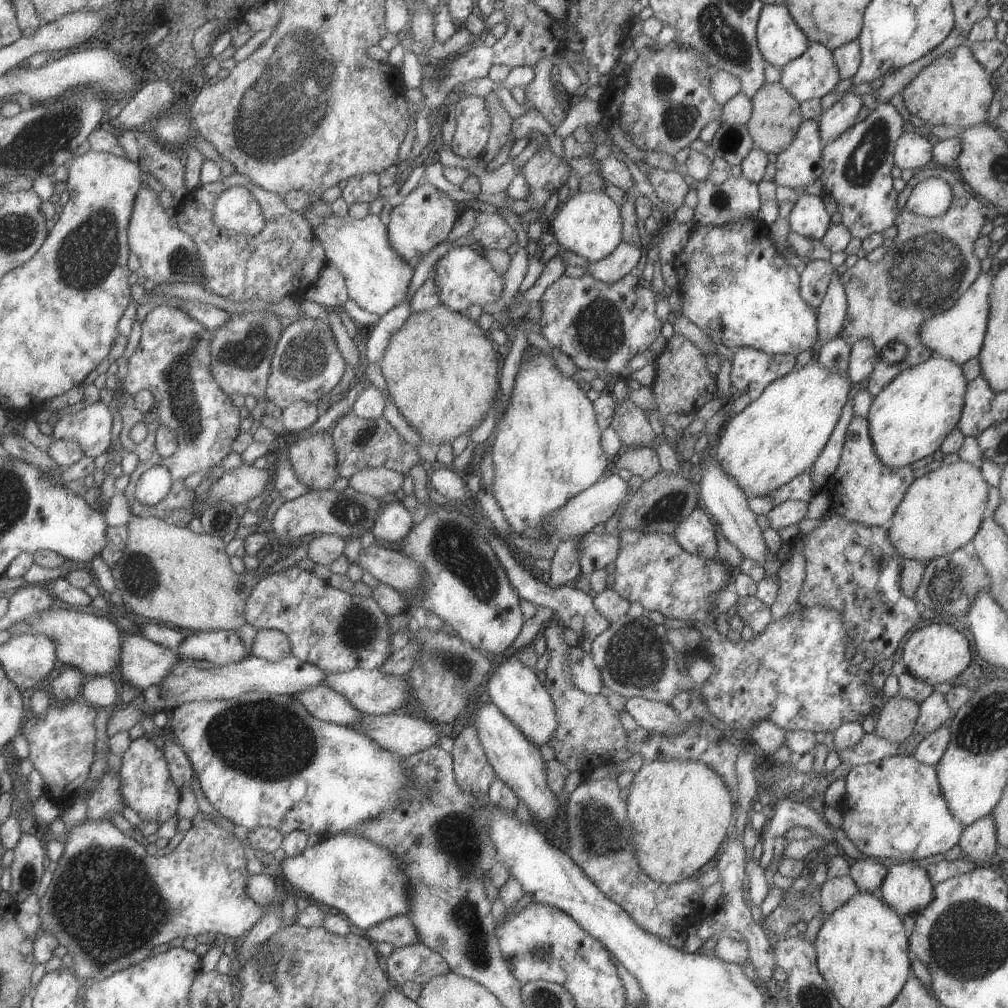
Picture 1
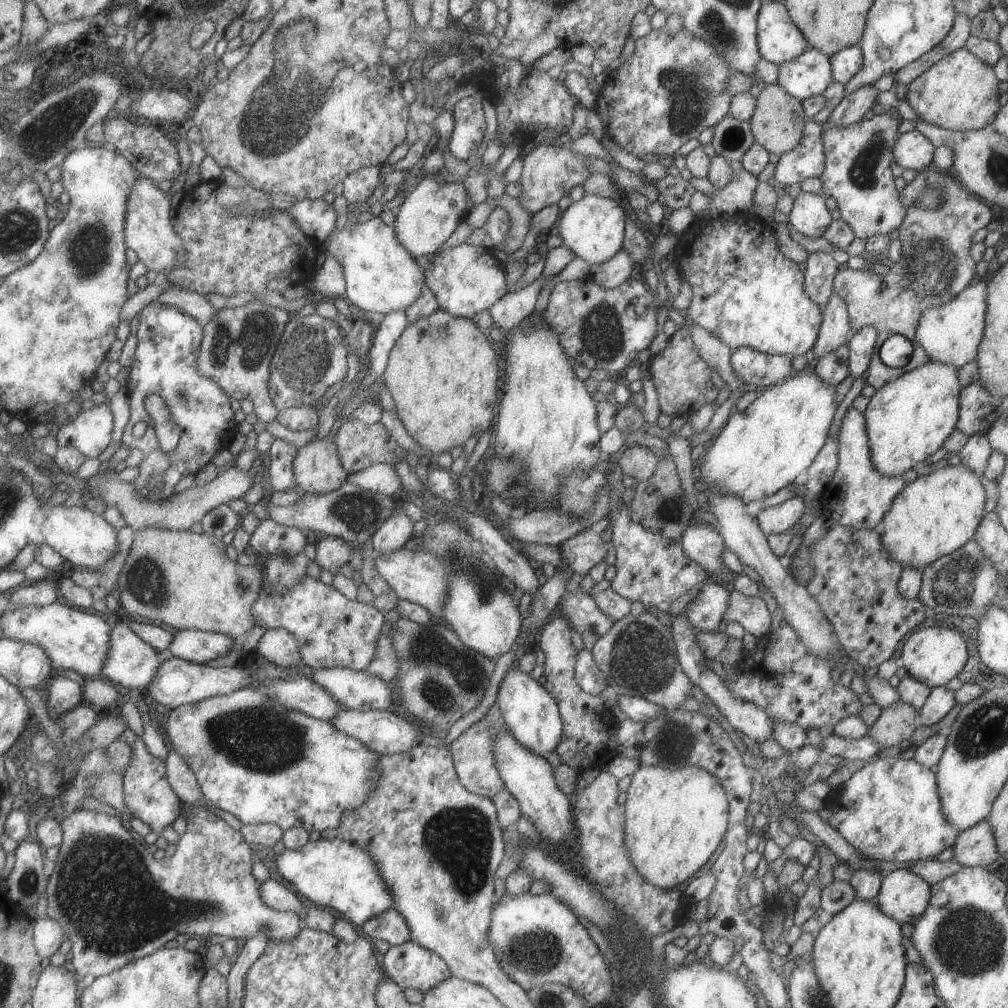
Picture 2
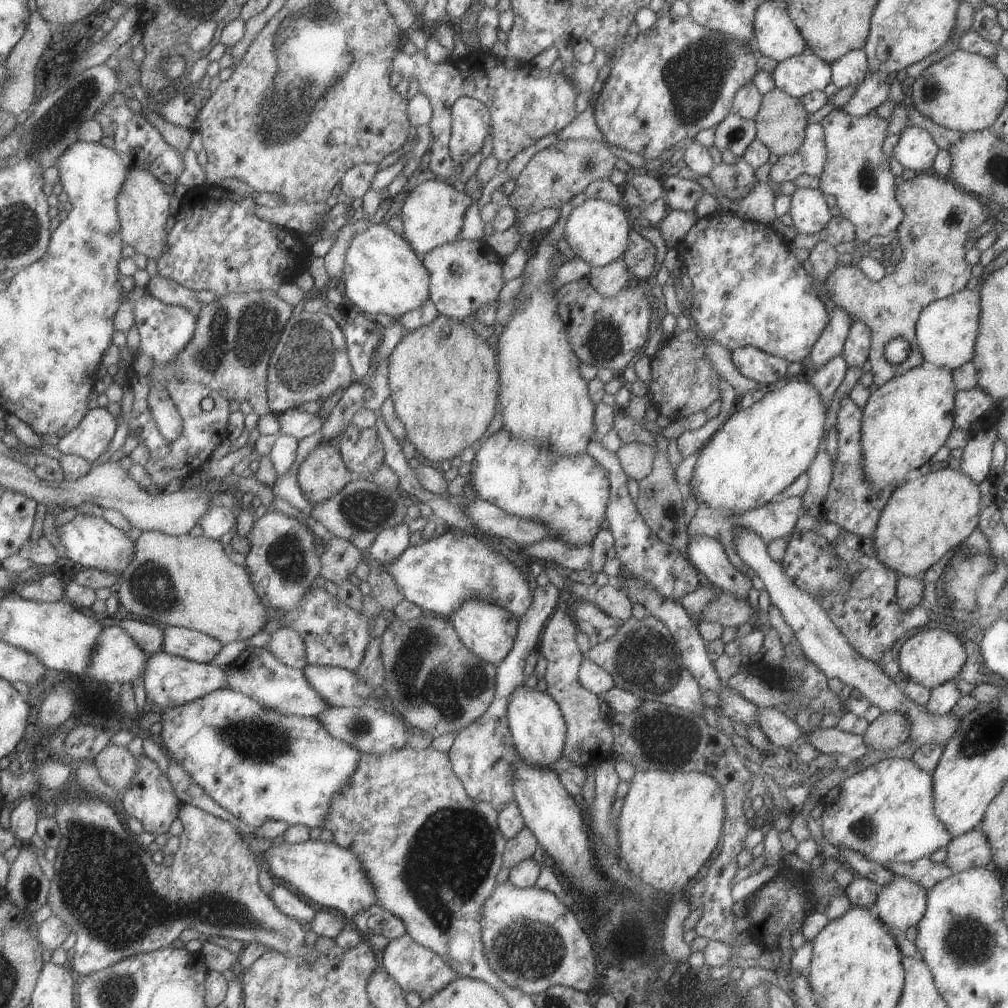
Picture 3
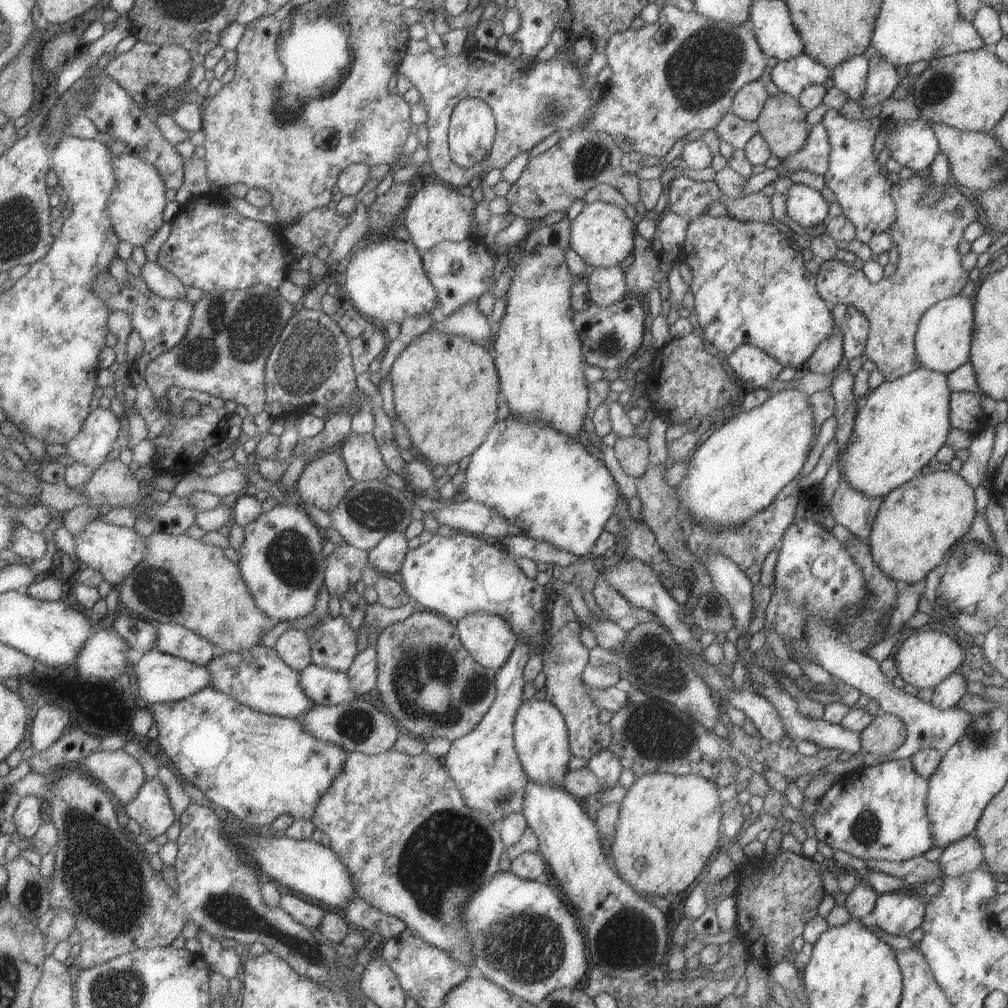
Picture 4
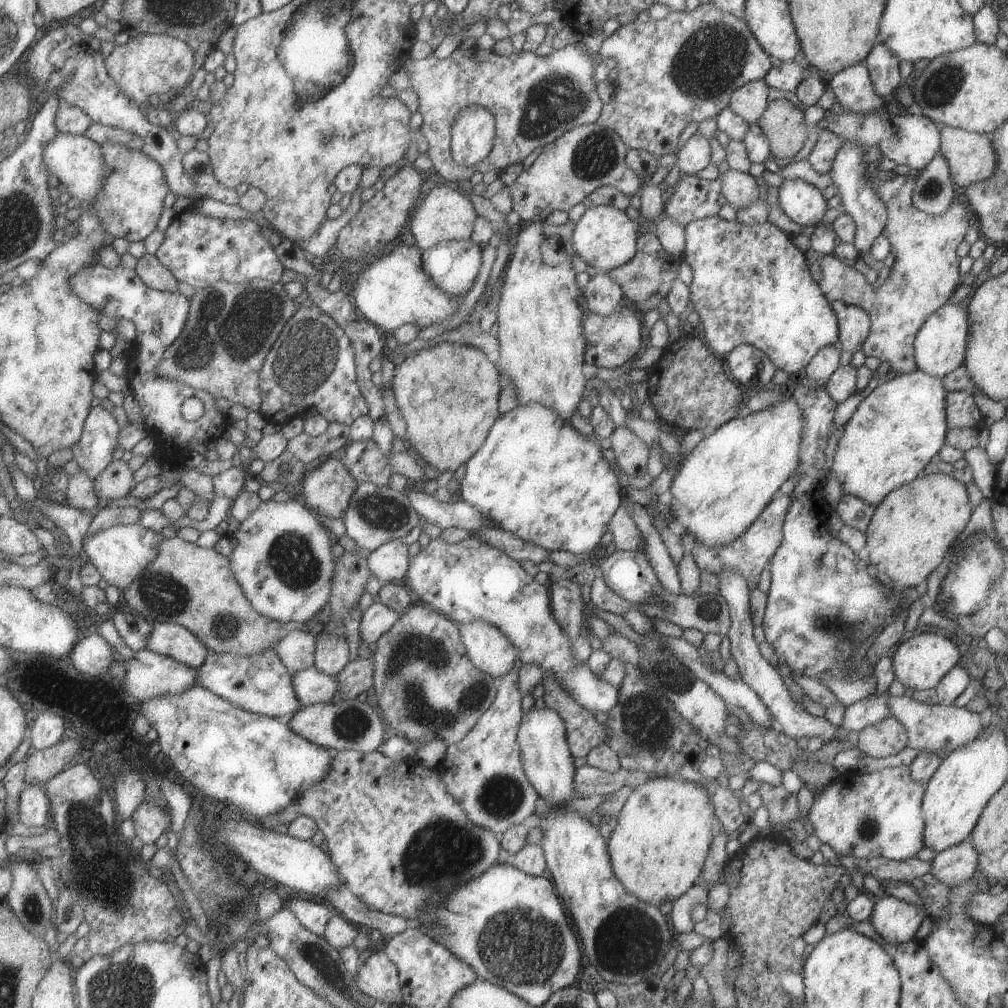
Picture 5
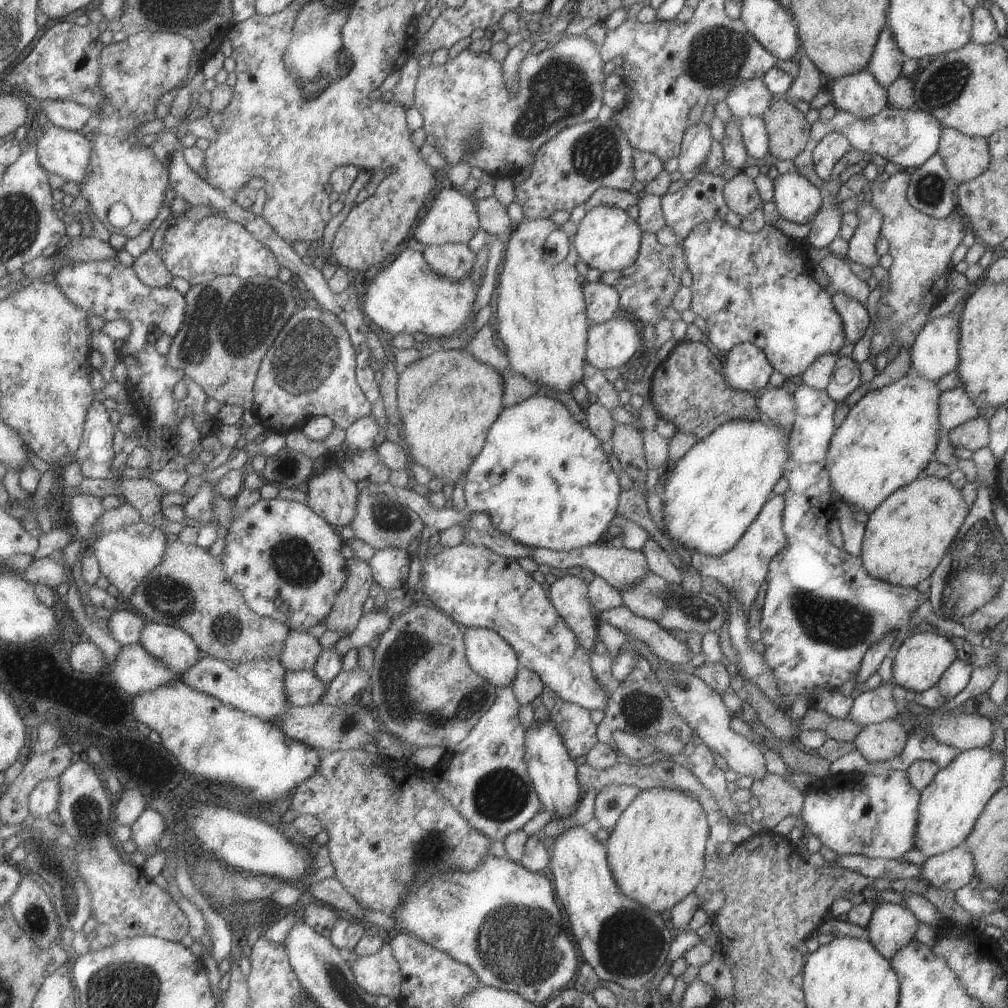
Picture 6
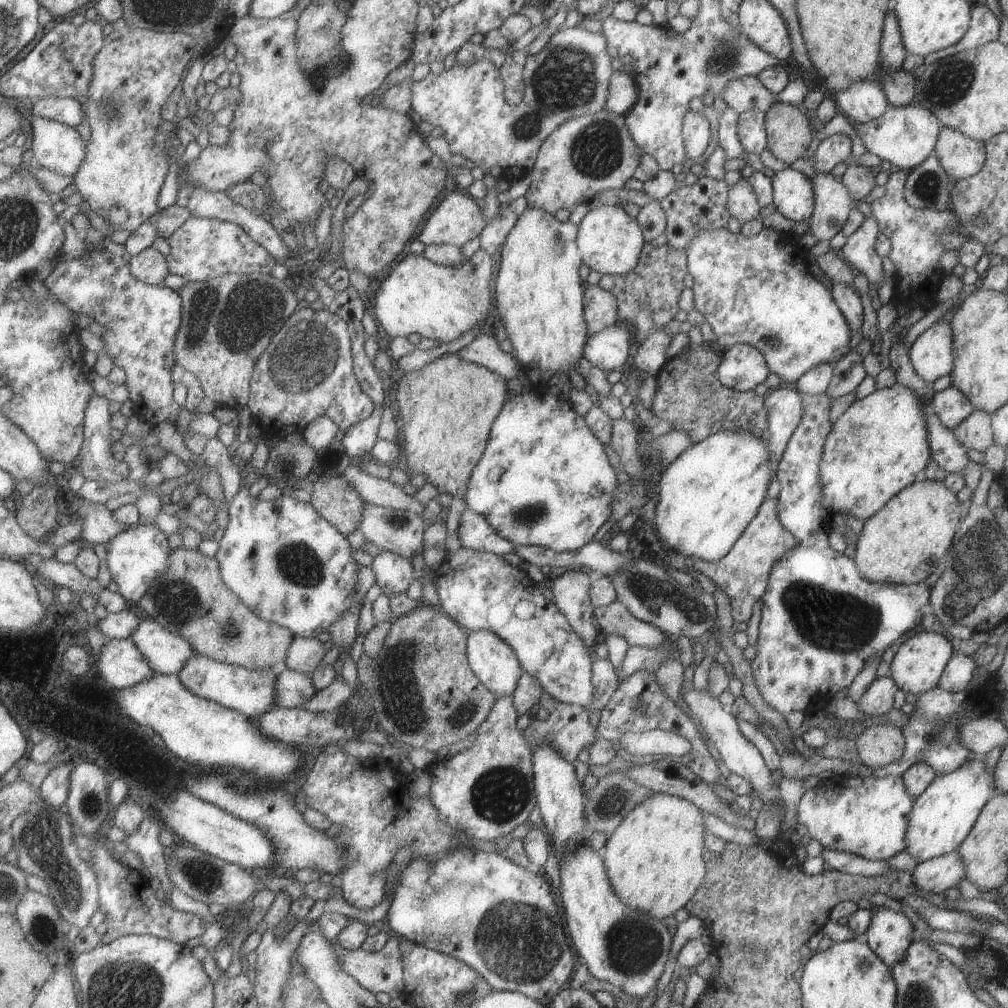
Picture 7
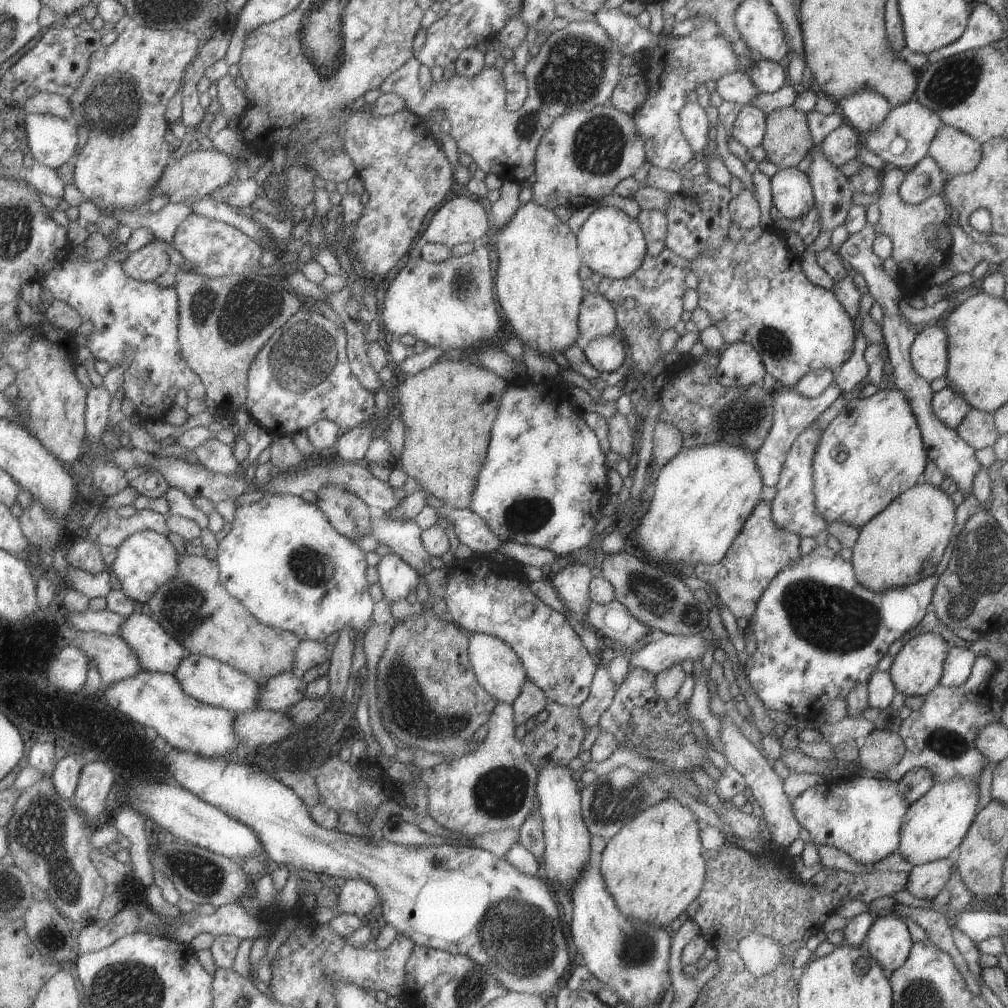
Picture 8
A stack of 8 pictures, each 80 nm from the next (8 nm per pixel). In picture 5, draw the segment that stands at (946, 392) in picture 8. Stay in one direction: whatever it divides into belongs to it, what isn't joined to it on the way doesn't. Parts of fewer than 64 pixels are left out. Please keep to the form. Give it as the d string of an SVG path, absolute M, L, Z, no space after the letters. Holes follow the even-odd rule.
M965 391L946 393L944 413L948 429L973 427L981 420L974 398Z

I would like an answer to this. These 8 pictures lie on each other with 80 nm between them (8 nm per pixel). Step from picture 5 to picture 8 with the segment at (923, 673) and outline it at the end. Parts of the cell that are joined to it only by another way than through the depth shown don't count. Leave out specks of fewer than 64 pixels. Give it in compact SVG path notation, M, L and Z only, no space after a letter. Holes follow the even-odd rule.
M923 633L903 643L894 654L895 658L892 659L892 666L888 670L896 692L904 697L924 695L939 685L942 664L948 648L949 644L935 633Z

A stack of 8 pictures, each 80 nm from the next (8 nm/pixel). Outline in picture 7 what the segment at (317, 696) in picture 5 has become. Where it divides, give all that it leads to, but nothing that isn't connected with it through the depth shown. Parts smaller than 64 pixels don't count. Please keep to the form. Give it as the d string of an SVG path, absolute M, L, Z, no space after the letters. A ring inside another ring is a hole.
M285 668L276 678L276 704L286 709L299 709L318 691L312 675Z

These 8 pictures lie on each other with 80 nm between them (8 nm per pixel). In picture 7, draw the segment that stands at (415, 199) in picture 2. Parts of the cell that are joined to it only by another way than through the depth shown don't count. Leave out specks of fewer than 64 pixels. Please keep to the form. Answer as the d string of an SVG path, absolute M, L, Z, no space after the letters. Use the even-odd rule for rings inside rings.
M451 185L441 196L441 202L434 208L433 213L421 229L417 240L425 247L427 245L453 245L461 247L467 240L478 237L486 225L482 210L477 207L471 196L464 190Z

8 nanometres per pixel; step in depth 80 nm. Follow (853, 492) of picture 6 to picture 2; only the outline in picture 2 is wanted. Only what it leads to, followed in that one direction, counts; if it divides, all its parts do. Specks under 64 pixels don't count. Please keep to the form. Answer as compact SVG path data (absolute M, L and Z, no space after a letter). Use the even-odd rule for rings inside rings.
M927 361L920 367L911 369L895 380L886 382L868 398L864 410L865 432L871 464L883 476L896 477L909 469L916 469L929 454L933 454L946 441L949 433L955 429L959 405L958 394L961 386L956 368L937 361Z

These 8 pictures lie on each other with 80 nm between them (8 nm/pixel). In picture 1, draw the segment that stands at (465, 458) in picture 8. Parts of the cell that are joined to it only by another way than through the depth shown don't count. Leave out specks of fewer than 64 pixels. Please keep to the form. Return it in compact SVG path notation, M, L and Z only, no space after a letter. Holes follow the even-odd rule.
M439 304L420 313L411 313L405 319L393 335L380 368L387 381L389 396L401 416L420 436L422 444L436 448L451 443L459 434L481 424L499 393L495 358L491 337L479 328L476 321Z

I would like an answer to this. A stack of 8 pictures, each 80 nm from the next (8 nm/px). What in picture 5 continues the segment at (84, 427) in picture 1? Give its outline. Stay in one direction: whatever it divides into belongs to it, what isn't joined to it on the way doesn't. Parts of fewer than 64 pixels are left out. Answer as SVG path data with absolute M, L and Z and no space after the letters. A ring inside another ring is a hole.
M100 404L89 413L84 435L73 448L73 456L81 470L93 480L115 460L115 450L120 446L120 424L114 413Z

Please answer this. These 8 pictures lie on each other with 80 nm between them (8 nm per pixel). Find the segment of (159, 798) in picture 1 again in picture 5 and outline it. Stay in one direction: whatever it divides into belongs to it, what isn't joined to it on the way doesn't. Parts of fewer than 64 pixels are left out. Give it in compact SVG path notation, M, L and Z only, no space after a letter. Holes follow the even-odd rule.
M143 803L132 818L135 826L136 836L144 844L155 844L161 834L167 830L171 817L165 814L165 810L155 804Z

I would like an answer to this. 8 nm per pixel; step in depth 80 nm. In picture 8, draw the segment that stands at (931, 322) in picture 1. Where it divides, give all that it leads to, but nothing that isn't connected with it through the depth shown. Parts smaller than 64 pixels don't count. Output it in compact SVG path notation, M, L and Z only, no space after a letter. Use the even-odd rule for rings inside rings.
M923 327L910 346L913 370L930 383L943 377L947 368L947 335L944 328Z

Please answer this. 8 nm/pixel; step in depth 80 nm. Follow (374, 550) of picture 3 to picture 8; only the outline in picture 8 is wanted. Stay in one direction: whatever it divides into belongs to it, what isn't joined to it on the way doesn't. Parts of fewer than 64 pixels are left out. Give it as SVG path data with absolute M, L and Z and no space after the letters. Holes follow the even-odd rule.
M397 553L385 555L378 564L380 572L380 586L383 596L395 604L405 599L407 594L415 592L419 584L419 573L401 560Z

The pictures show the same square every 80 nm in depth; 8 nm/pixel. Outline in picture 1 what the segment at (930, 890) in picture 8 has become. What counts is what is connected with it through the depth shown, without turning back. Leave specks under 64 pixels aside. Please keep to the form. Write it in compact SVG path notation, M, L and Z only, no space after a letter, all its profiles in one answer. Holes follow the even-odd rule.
M992 816L977 819L963 827L956 848L975 866L994 865L998 842Z

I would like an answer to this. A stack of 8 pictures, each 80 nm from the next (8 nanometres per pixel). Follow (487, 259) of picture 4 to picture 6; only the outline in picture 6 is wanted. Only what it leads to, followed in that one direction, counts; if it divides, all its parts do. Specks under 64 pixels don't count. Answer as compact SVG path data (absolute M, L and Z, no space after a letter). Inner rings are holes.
M445 243L425 247L423 256L433 272L448 279L459 280L470 275L475 253L469 250L467 244Z

